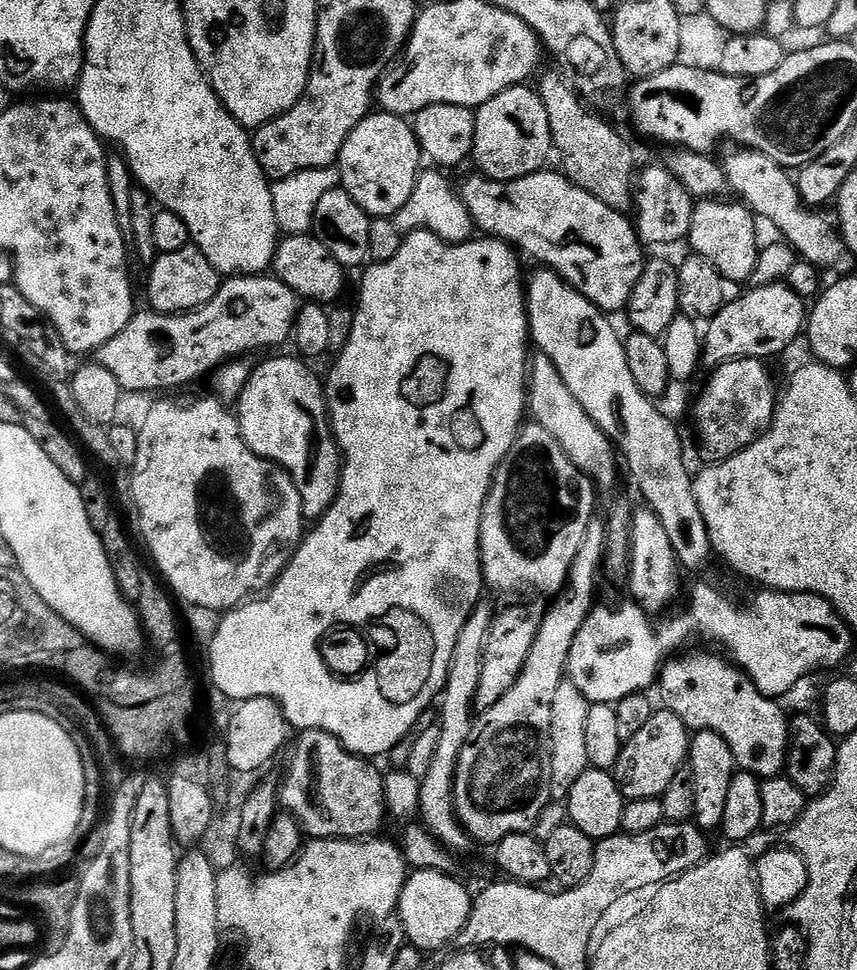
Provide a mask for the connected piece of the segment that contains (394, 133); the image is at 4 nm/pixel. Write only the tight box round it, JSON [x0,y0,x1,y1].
[338,110,422,218]

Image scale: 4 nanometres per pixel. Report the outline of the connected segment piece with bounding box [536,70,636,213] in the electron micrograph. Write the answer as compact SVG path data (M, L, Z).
M554 70L541 71L536 89L550 117L553 147L564 159L562 170L580 189L616 212L627 213L634 204L636 169L629 144L600 117L588 112L576 90Z

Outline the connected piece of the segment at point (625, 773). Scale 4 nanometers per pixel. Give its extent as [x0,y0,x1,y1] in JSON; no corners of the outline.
[614,710,690,801]

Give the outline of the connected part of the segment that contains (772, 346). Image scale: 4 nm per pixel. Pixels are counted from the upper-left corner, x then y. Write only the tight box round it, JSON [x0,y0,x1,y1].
[702,283,806,366]

